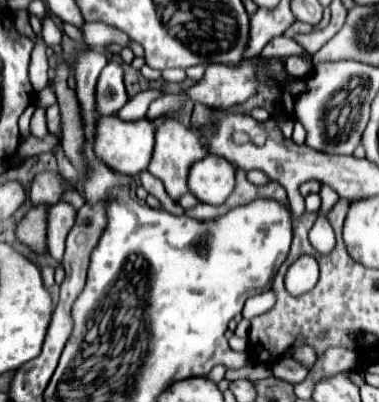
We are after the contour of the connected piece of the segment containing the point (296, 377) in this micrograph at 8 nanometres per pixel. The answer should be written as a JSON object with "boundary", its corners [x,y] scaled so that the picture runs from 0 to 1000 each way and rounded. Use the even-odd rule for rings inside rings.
{"boundary":[[[755,886],[755,891],[739,891],[723,915],[718,915],[723,935],[739,940],[739,945],[755,945],[755,950],[770,950],[770,955],[786,955],[807,940],[813,930],[813,915],[797,910],[792,900],[781,900],[770,886]]]}

